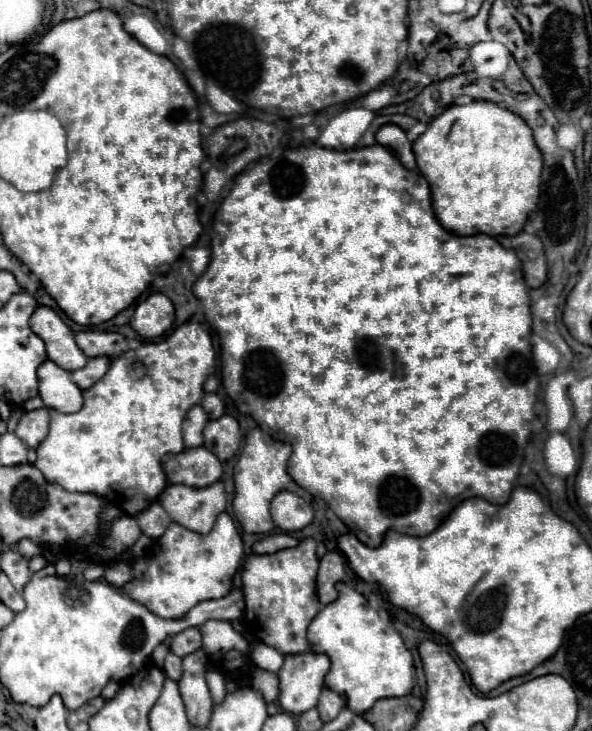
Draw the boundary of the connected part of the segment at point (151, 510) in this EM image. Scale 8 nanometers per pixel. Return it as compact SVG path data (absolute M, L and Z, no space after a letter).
M152 503L146 511L142 511L140 515L136 515L136 521L138 521L142 533L146 533L152 539L158 539L166 531L166 527L170 523L170 517L162 509L160 503Z

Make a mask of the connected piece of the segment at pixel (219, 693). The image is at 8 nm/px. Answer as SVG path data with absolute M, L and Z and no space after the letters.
M208 671L206 681L208 681L208 689L212 693L214 703L222 703L224 695L226 695L226 685L224 685L226 679L224 679L224 675L218 673L218 671Z

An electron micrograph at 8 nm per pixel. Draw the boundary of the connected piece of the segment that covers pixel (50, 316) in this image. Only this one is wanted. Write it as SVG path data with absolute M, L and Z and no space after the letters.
M40 305L30 319L30 327L36 335L40 335L40 339L44 339L48 359L54 361L58 367L76 371L86 365L88 357L76 345L72 329L60 319L54 309Z

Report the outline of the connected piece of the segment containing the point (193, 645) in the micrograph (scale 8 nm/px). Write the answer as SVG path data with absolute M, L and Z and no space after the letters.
M188 627L182 633L174 635L172 643L170 643L170 651L176 653L178 657L186 657L194 651L198 651L202 647L202 635L198 627Z

